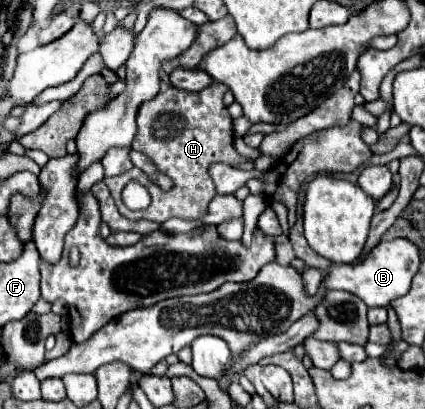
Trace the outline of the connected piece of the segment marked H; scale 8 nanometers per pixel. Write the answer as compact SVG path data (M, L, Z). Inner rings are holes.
M213 83L199 93L183 93L183 89L165 89L157 93L151 101L145 101L137 111L137 135L133 139L133 149L147 155L159 173L167 175L173 181L169 191L163 191L157 183L153 183L145 171L131 169L123 175L105 177L105 185L109 187L115 205L121 215L127 219L149 219L157 223L165 223L171 217L179 217L185 221L197 221L205 217L211 199L215 197L215 185L207 173L211 163L229 163L237 165L247 161L233 147L233 125L223 103L223 93L227 85ZM129 181L139 181L151 193L151 205L145 211L129 211L121 201L121 191Z

